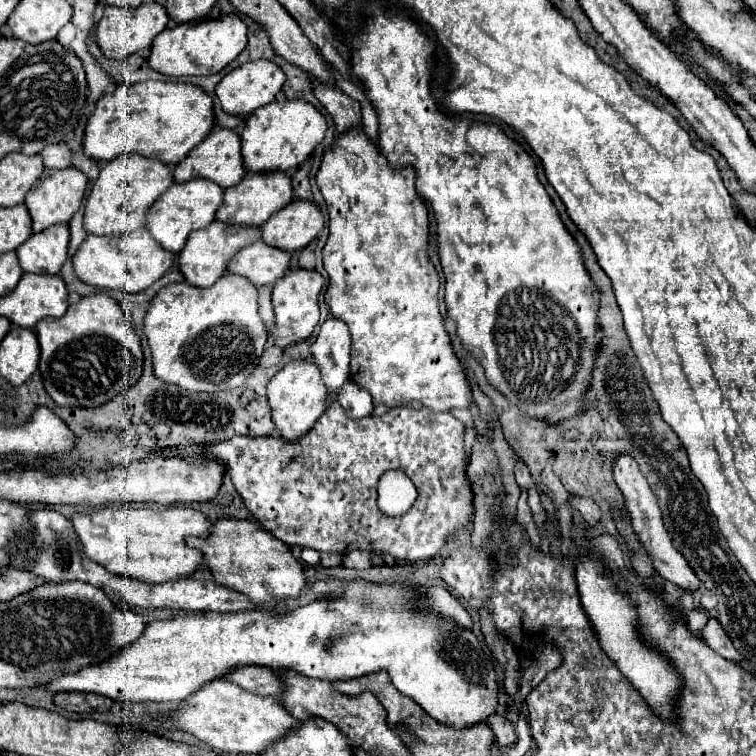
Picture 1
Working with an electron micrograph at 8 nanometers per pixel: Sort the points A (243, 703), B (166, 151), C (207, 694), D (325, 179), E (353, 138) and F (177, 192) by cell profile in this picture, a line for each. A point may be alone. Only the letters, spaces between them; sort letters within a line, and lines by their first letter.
A C
B
D E
F

